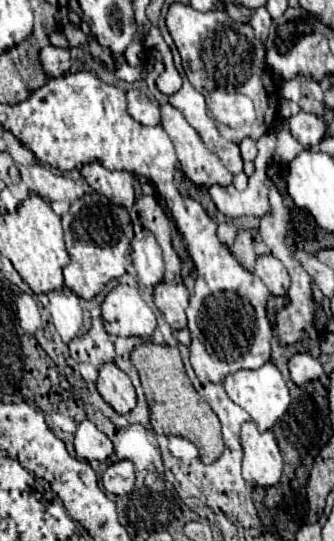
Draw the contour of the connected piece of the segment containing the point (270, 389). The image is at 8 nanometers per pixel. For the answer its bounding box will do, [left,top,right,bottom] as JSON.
[223,362,291,432]

